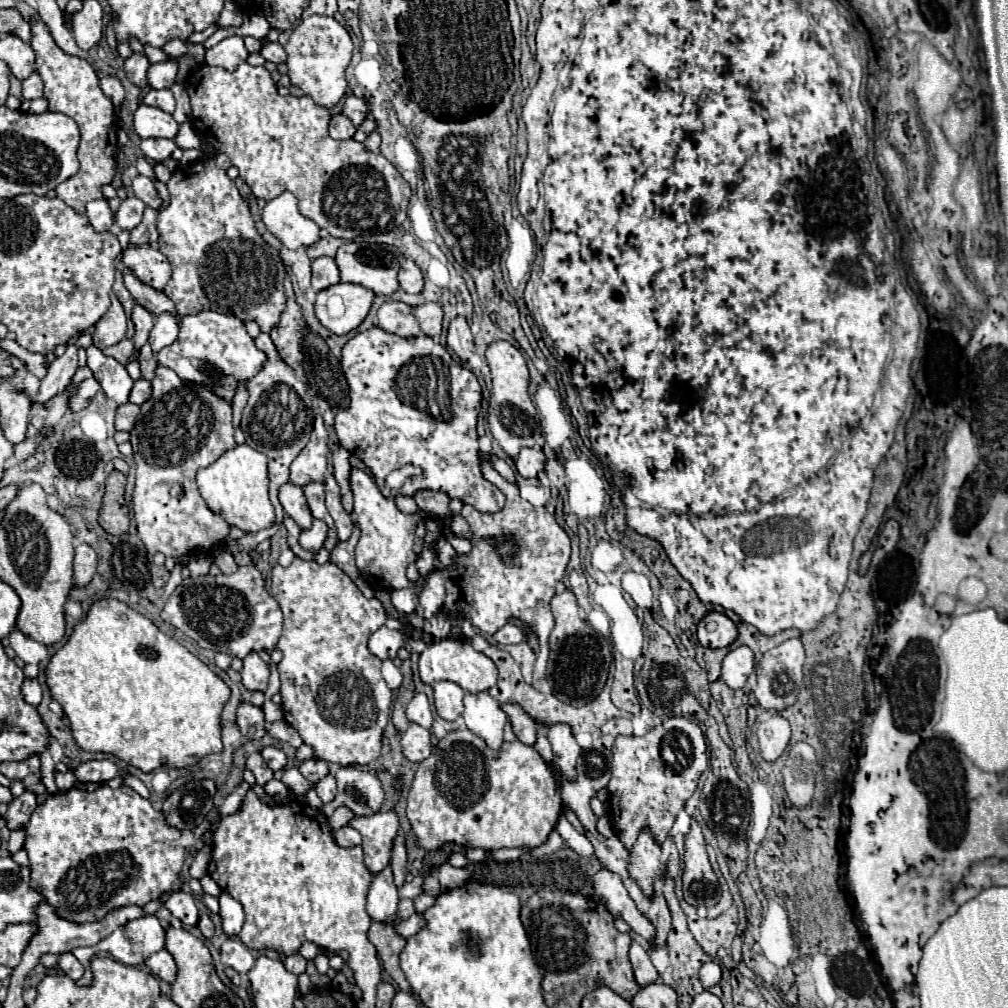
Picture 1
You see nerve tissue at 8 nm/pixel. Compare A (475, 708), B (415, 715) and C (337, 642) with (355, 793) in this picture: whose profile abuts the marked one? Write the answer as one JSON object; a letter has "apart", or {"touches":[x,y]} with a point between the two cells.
{"A":"apart","B":"apart","C":{"touches":[349,765]}}

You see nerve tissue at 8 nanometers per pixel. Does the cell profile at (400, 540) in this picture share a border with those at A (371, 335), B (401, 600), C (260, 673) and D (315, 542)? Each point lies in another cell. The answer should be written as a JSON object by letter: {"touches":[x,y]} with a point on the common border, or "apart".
{"A":{"touches":[379,488]},"B":{"touches":[400,588]},"C":"apart","D":"apart"}

